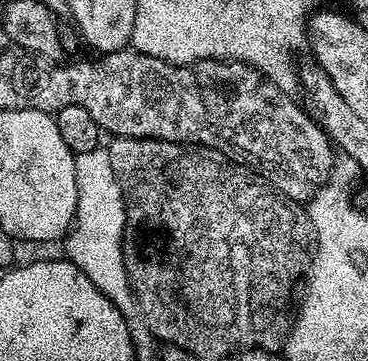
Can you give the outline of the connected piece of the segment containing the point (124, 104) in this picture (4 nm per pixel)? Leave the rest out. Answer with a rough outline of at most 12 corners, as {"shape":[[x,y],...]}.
{"shape":[[240,60],[41,61],[32,108],[221,152],[289,202],[332,140]]}

